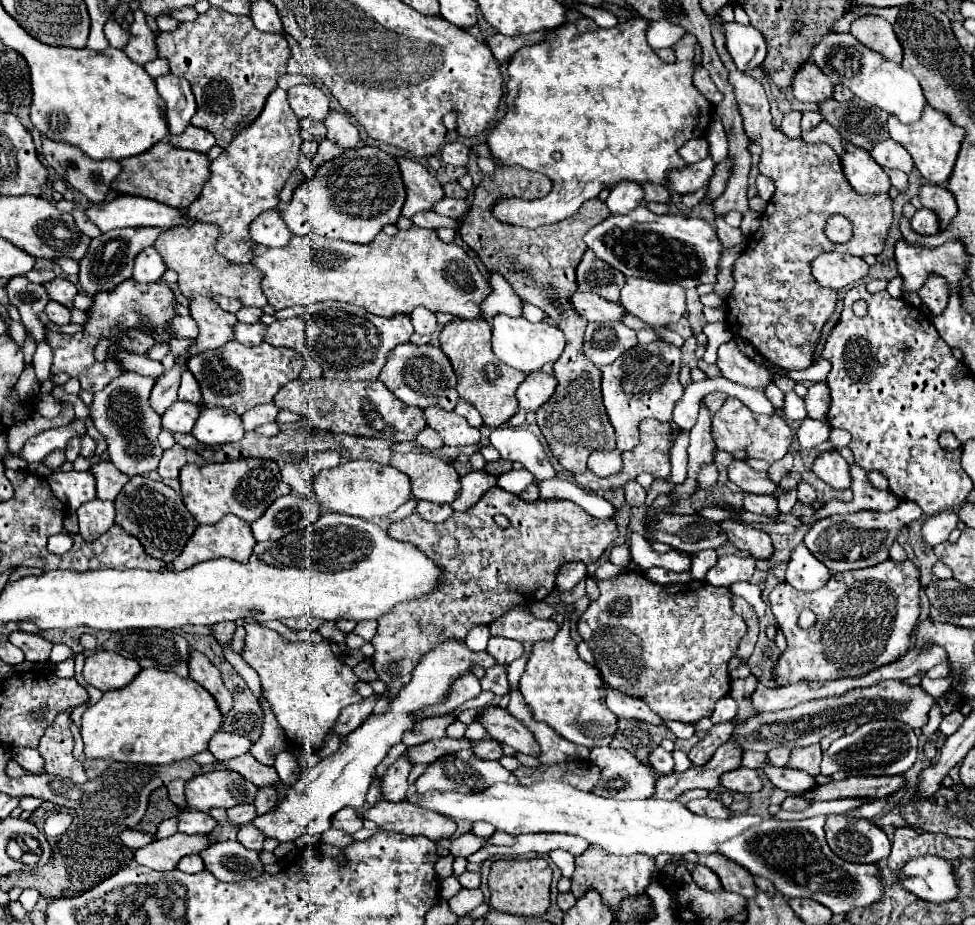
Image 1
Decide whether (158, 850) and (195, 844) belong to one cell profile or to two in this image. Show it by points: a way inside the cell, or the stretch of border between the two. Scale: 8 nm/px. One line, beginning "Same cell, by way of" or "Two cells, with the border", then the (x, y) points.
Same cell, by way of (176, 845)

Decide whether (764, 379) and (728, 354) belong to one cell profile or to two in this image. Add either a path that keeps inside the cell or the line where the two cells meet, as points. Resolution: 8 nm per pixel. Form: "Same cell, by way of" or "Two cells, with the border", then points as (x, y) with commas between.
Same cell, by way of (746, 367)

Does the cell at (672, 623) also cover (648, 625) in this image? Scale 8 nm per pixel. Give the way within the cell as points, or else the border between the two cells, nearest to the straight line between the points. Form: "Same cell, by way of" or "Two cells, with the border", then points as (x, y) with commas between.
Same cell, by way of (662, 620)

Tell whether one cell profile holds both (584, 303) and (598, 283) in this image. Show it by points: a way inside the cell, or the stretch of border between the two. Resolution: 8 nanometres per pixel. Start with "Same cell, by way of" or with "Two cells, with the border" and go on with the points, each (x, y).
Two cells, with the border (578, 291), (584, 291), (585, 293), (593, 292), (594, 294), (599, 294), (602, 298), (605, 298), (610, 302), (619, 303)

